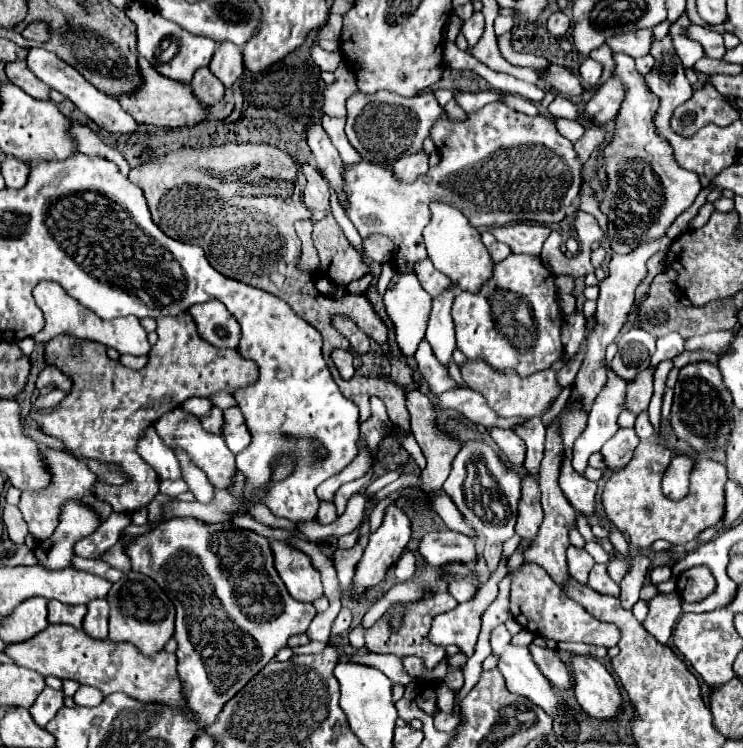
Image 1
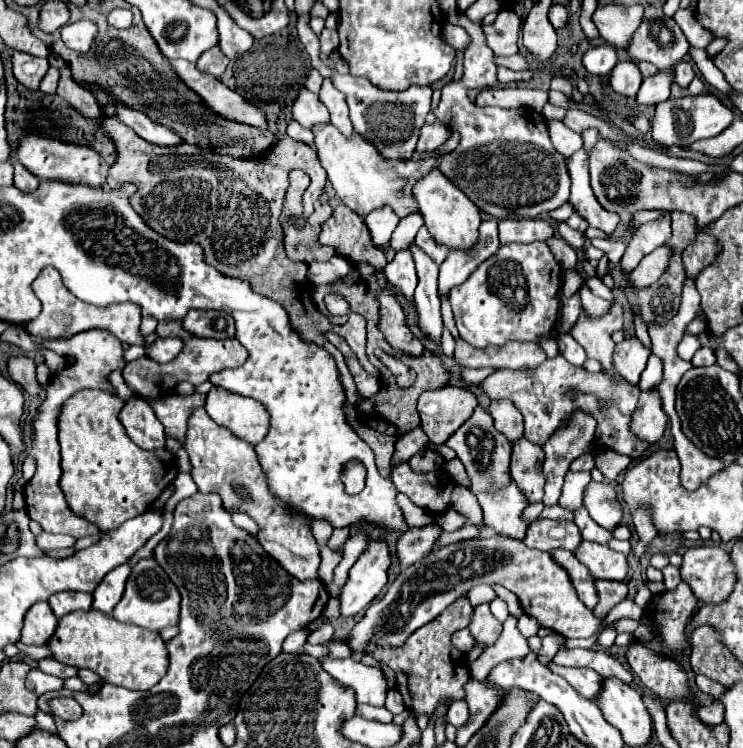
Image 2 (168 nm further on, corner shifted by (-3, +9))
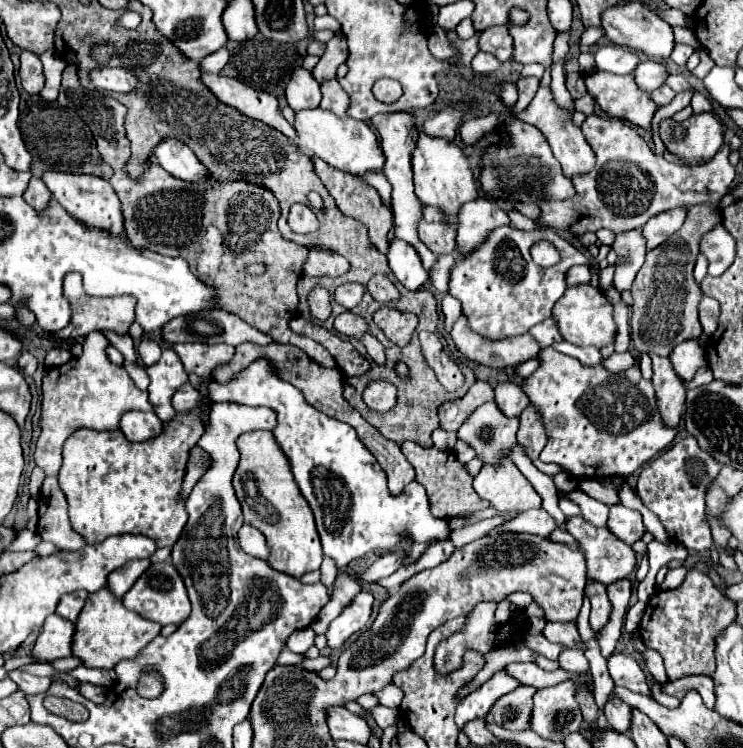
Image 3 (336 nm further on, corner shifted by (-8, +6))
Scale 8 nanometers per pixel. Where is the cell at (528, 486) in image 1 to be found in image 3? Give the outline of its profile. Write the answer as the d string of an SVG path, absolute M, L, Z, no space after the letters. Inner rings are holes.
M527 406L519 418L519 430L517 430L517 444L523 446L525 454L531 460L537 460L543 446L547 442L543 424L539 422L539 416L535 414L533 406Z

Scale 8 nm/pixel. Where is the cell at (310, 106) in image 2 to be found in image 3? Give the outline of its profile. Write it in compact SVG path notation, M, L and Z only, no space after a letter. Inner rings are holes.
M297 68L291 74L291 80L287 82L285 96L287 96L289 106L295 112L305 110L305 108L319 108L319 102L321 102L319 84L311 76L311 72L305 68Z

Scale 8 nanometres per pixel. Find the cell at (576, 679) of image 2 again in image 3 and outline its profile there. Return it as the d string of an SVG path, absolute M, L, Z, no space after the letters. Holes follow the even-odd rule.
M609 698L603 706L603 714L607 722L617 730L617 732L627 732L631 724L631 708L625 702L619 702L619 698Z

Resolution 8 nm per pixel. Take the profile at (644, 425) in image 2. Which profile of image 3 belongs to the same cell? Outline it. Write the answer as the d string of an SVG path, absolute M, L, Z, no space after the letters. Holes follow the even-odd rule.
M651 354L653 360L653 386L655 396L659 402L659 414L663 418L665 426L677 428L685 404L685 386L675 374L669 358L661 358L657 354Z

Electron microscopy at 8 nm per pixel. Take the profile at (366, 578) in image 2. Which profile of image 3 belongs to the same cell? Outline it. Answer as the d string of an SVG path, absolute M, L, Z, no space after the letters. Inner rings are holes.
M361 590L349 606L343 608L343 612L329 624L327 630L327 644L331 648L341 648L345 640L365 628L373 606L373 594L369 590Z

